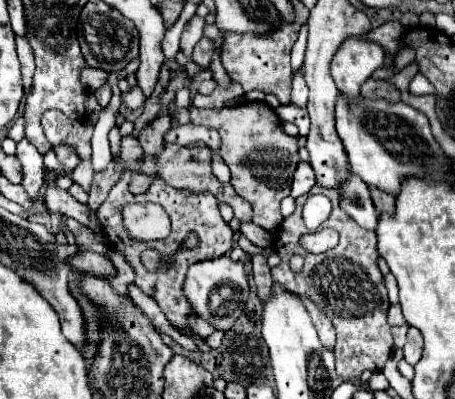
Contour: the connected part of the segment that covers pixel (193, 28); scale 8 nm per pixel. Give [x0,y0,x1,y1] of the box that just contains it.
[180,16,204,60]

